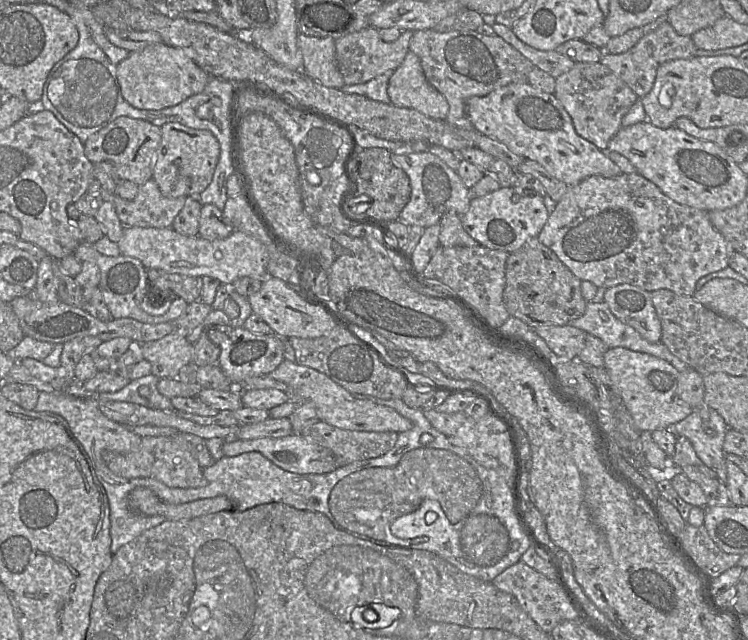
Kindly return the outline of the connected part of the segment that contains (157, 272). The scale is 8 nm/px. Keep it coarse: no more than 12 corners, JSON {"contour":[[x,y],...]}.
{"contour":[[147,269],[148,284],[183,298],[201,298],[202,277]]}

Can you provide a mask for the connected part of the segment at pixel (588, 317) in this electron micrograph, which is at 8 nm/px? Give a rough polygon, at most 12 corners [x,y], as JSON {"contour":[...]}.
{"contour":[[598,287],[584,314],[567,325],[623,347],[669,362],[679,372],[689,366],[660,341],[651,343],[617,319]]}

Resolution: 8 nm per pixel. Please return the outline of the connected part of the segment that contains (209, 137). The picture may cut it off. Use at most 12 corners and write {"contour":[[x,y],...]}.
{"contour":[[170,122],[152,179],[169,198],[211,183],[220,144],[208,130]]}

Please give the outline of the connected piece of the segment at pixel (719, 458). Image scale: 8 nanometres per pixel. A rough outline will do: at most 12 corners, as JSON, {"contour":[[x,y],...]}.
{"contour":[[699,409],[672,430],[726,484],[723,450],[729,430],[722,416]]}

